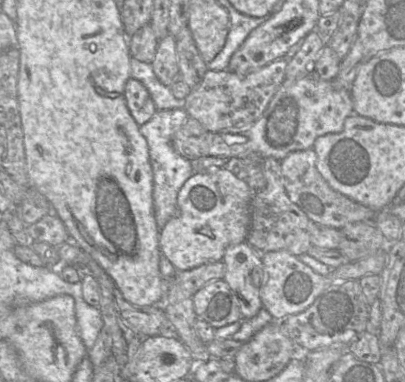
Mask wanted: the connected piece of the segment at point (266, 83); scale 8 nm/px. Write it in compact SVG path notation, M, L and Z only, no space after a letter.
M284 59L275 60L266 66L247 74L236 74L229 69L221 71L208 70L195 87L184 99L184 109L189 118L196 119L205 130L218 132L228 128L249 127L265 111L270 100L281 87L285 80L287 61Z

